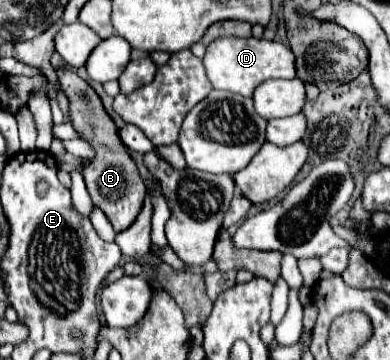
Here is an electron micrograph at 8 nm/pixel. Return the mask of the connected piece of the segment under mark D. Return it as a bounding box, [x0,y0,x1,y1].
[204,38,294,96]

